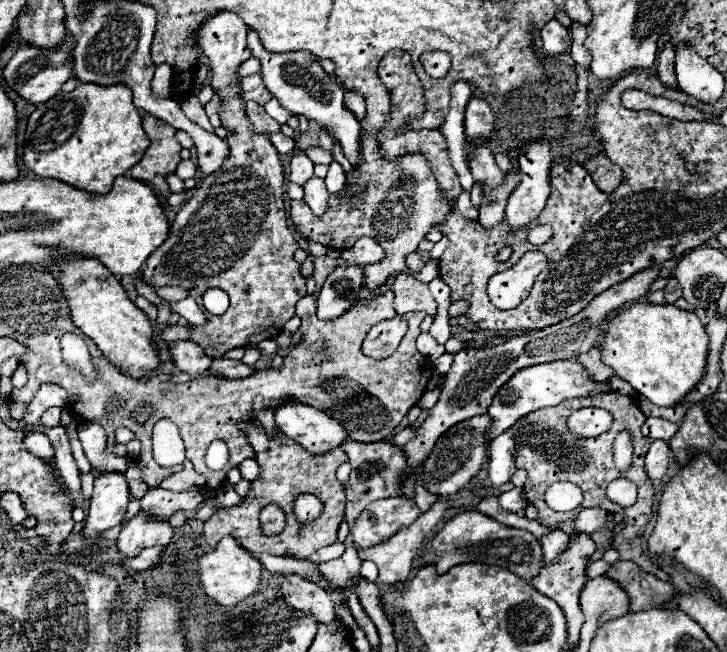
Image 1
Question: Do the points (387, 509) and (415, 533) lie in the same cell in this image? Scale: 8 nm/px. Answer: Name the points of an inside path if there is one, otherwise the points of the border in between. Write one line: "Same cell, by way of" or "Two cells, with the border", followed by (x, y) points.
Two cells, with the border (356, 545), (362, 548), (369, 548), (383, 544), (390, 540), (392, 536), (395, 536), (396, 532), (399, 532), (402, 528), (415, 523), (421, 513)

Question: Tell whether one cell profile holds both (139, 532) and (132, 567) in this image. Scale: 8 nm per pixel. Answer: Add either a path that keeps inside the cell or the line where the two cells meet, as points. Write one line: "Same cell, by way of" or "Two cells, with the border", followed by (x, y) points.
Two cells, with the border (122, 558), (132, 559), (138, 557), (146, 548), (152, 546), (167, 546)

